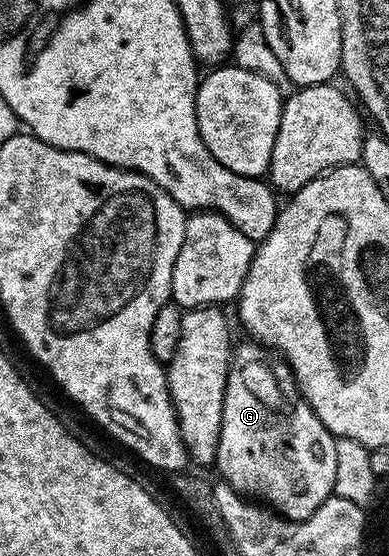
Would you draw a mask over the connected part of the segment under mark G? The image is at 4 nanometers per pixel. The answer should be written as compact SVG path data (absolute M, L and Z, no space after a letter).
M254 339L244 345L236 344L231 355L231 368L227 371L227 385L223 388L223 414L221 415L221 439L217 443L214 468L226 484L248 499L254 499L270 507L289 521L304 521L333 496L337 479L336 438L317 419L313 407L299 392L291 366L278 363L270 357L264 346Z

